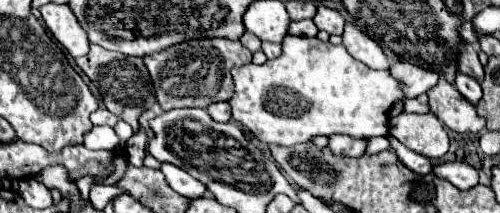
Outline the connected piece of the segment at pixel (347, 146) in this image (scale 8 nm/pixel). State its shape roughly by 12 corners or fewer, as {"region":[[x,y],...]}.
{"region":[[333,134],[327,148],[335,156],[359,158],[365,152],[365,140]]}

